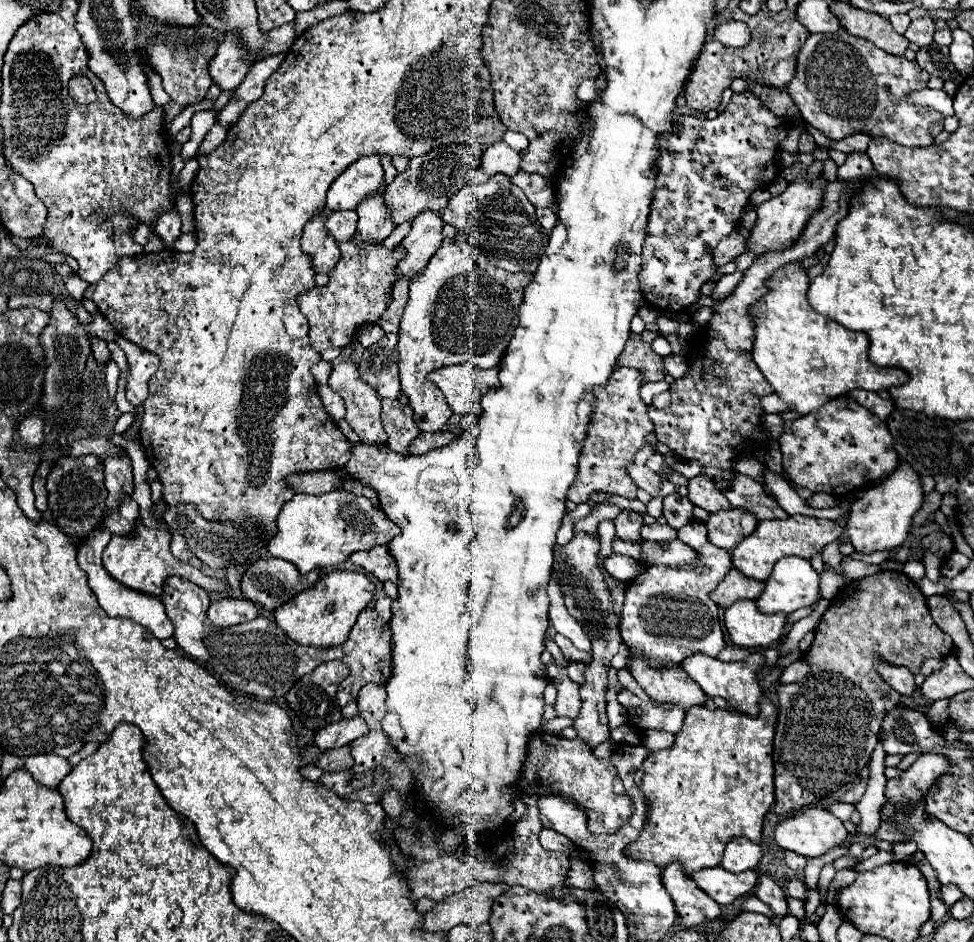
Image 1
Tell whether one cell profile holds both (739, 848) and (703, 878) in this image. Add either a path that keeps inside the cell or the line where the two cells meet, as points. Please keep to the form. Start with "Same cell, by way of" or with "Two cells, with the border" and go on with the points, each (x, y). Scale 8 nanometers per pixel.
Two cells, with the border (720, 864), (723, 868), (725, 868), (725, 870), (734, 873), (741, 873), (745, 870), (757, 869)

